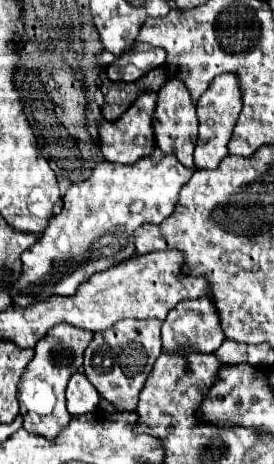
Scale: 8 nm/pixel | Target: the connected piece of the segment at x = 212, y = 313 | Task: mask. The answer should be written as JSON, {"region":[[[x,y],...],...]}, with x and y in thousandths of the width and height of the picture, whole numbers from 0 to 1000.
{"region":[[[770,638],[653,651],[595,694],[595,750],[697,741],[726,759],[785,759],[821,733]]]}

